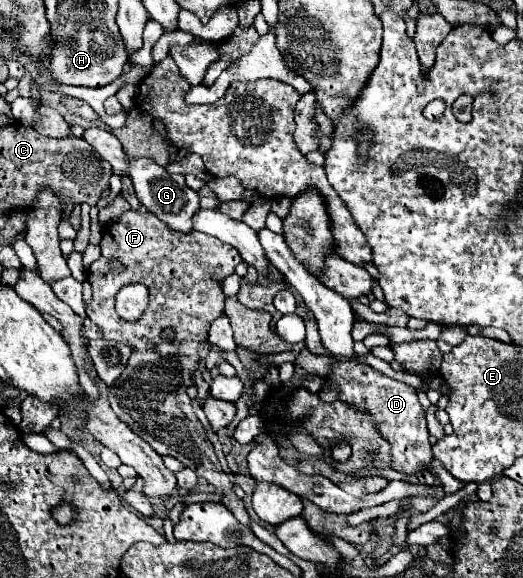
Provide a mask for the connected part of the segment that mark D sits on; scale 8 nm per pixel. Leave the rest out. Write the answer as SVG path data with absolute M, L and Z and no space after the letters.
M355 360L333 362L325 386L335 388L339 392L341 402L355 406L355 410L363 410L365 414L371 414L371 420L375 422L379 434L391 446L391 468L393 470L411 476L431 466L433 454L431 454L425 414L419 404L417 390L413 386L393 380L377 372L375 368L355 362Z

